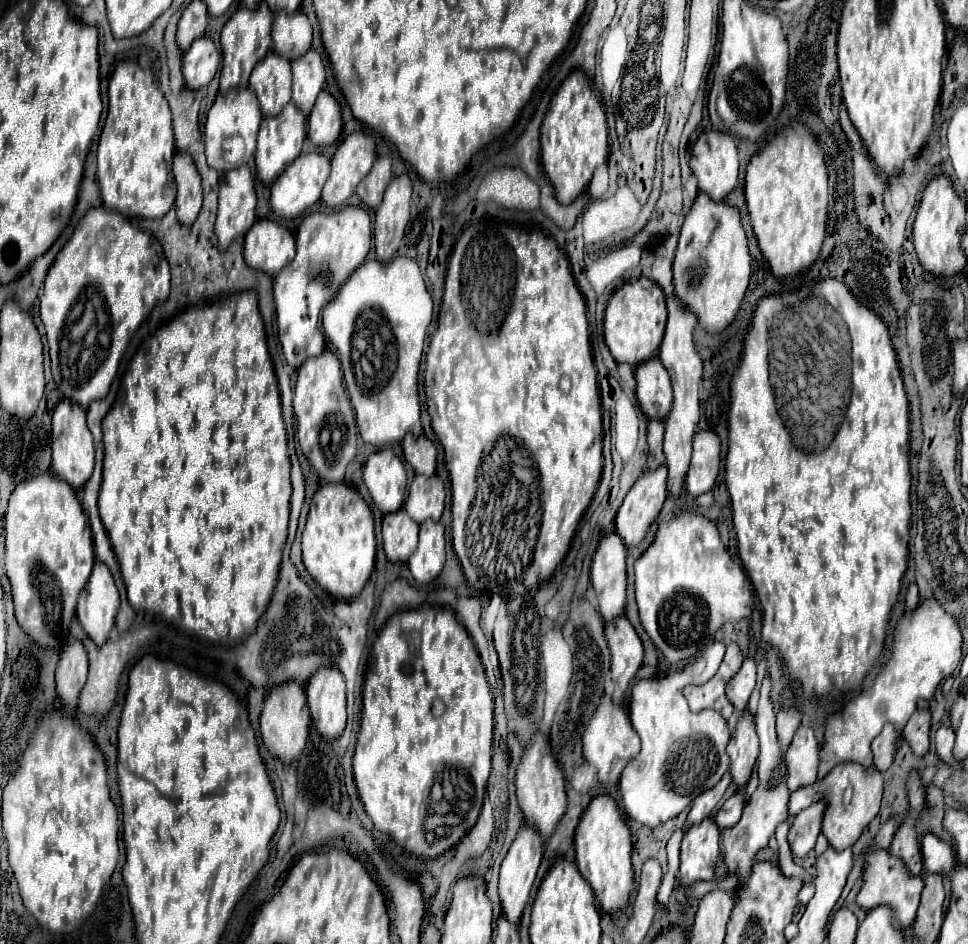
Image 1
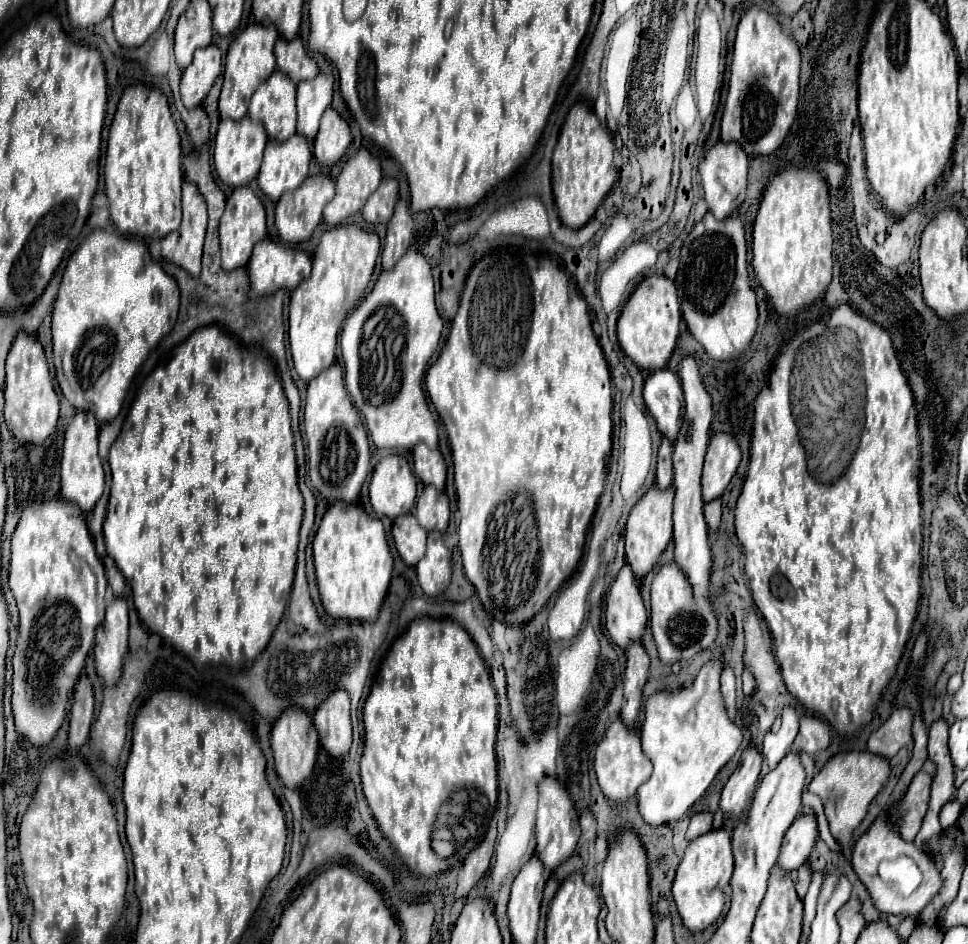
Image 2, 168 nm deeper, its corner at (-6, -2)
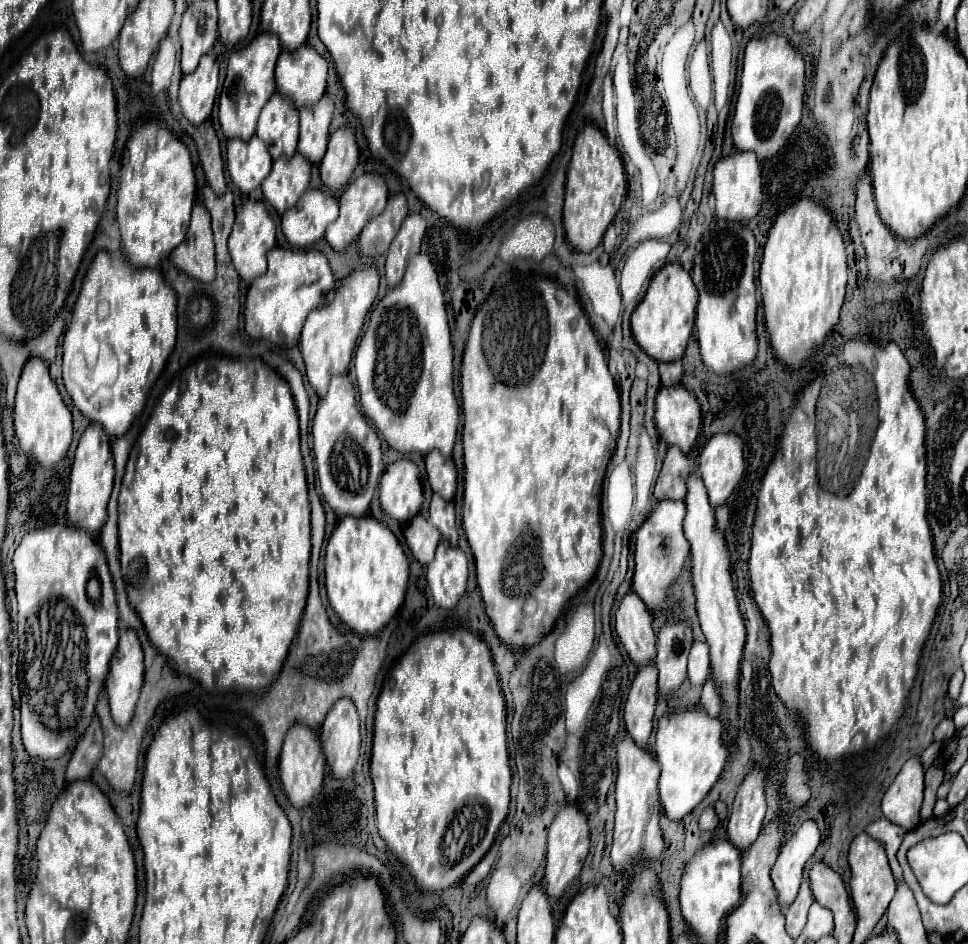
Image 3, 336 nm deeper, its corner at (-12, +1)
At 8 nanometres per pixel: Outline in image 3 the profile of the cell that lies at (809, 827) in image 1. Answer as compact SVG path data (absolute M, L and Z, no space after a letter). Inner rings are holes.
M804 821L800 829L784 843L774 865L772 865L772 883L776 891L776 901L786 909L798 895L802 873L806 861L814 855L820 843L820 831L814 821Z

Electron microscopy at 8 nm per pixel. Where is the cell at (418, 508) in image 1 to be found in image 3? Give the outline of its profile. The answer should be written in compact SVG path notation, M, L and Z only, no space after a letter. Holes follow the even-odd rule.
M434 493L430 503L430 521L442 533L452 547L458 547L458 529L456 529L456 513L450 501L444 501L438 493Z

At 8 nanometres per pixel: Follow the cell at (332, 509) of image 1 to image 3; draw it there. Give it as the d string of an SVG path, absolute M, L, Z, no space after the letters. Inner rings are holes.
M344 517L326 547L326 591L340 621L358 635L378 635L404 603L408 557L388 525L374 517Z

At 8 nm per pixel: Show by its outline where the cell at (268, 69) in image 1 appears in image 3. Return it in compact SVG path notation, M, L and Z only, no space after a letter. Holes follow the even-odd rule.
M274 93L260 113L256 135L264 141L272 159L290 159L296 153L298 145L296 107L280 93Z

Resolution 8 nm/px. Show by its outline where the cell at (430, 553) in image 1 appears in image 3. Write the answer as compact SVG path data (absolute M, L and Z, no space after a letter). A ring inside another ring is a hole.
M440 541L434 561L426 567L426 579L434 601L442 609L454 609L468 583L468 559L464 551L452 549L448 541Z

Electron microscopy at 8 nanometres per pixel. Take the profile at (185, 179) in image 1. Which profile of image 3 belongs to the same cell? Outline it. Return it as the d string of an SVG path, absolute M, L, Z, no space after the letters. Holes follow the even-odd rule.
M196 203L192 209L192 221L186 239L174 249L170 261L176 269L188 273L198 281L214 281L216 259L214 259L214 237L208 211Z

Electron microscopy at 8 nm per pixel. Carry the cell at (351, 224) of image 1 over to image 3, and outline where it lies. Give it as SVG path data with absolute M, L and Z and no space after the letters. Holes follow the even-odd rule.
M362 267L348 275L342 283L336 283L334 303L324 309L314 309L304 323L300 337L300 351L306 363L306 377L318 397L324 397L330 385L332 375L348 373L348 365L358 347L358 341L364 333L368 311L372 309L378 297L378 281L380 275L376 267Z

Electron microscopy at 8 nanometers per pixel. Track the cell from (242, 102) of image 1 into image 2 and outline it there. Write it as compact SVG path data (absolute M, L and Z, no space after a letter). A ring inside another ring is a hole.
M244 116L242 120L222 120L218 124L216 140L214 140L214 168L222 182L236 188L238 184L248 184L260 170L264 146L268 142L268 134L264 126L250 116Z

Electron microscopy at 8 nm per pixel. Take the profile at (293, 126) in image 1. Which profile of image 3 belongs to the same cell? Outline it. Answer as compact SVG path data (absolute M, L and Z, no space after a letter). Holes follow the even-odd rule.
M296 153L290 161L274 161L270 175L262 181L262 193L266 201L282 215L286 209L296 207L302 193L308 189L308 181L310 181L310 163Z

